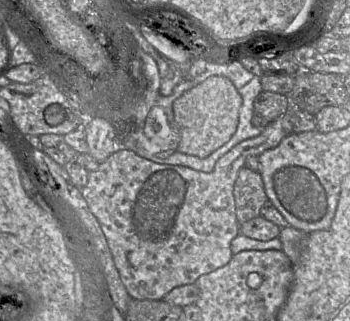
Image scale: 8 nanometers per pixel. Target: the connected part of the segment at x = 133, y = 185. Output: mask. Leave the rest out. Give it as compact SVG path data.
M289 98L289 108L285 114L271 121L263 129L262 133L256 137L246 139L235 145L216 162L213 171L209 173L197 171L185 166L155 163L126 149L114 152L103 163L100 163L97 170L88 173L88 182L81 189L82 196L102 228L120 278L132 299L162 300L172 289L195 283L200 276L213 272L230 261L233 255L231 251L231 241L240 234L240 225L236 218L235 200L233 195L238 172L245 165L248 156L259 156L264 151L275 148L284 137L292 133L291 117L293 114L293 104Z

